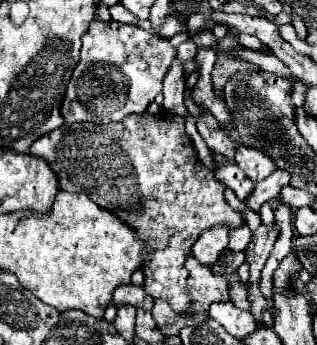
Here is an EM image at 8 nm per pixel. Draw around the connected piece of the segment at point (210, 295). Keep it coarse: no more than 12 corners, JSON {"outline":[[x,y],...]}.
{"outline":[[192,254],[186,258],[194,310],[228,302],[228,284]]}

